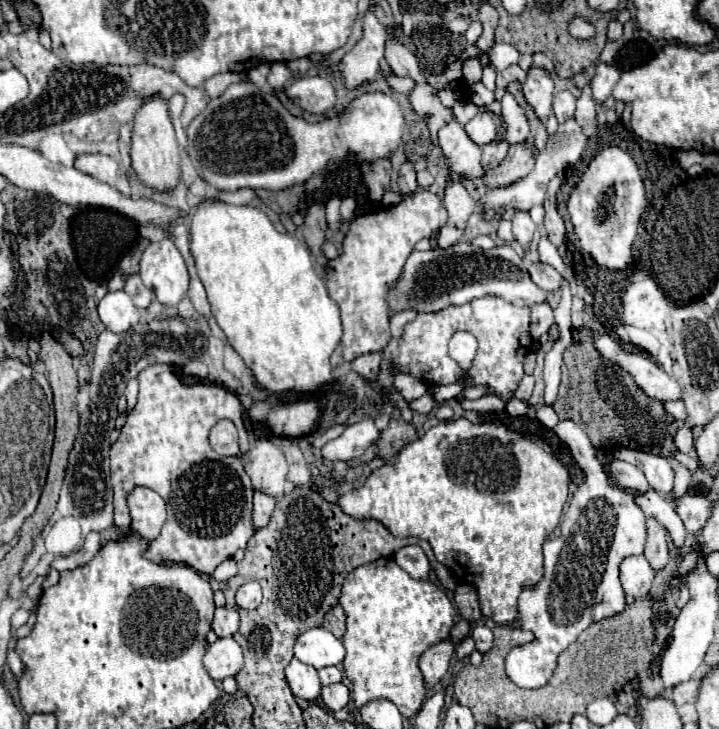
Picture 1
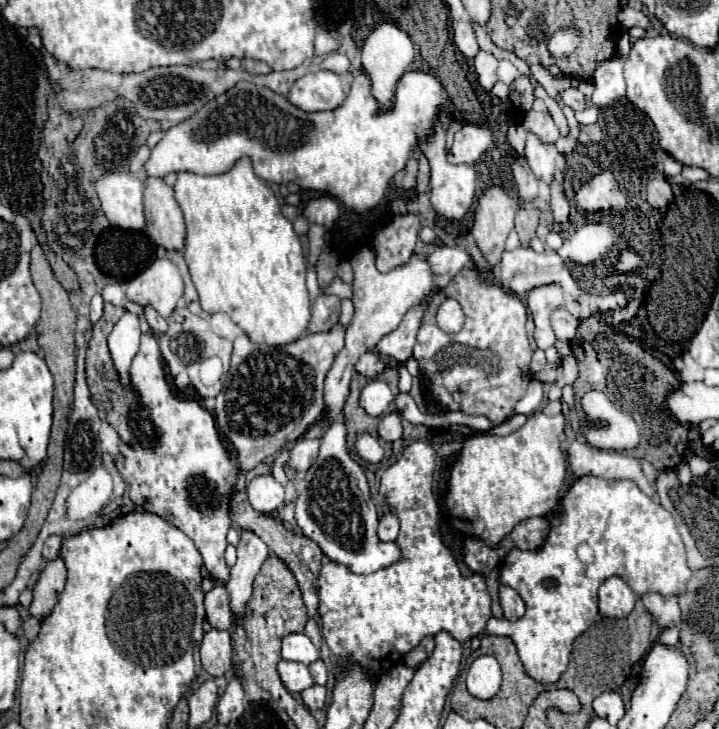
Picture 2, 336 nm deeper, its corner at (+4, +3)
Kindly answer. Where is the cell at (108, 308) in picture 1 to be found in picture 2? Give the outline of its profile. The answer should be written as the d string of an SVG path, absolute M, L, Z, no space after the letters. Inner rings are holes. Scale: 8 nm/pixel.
M125 311L125 315L115 323L113 331L107 337L109 353L119 371L121 385L129 383L129 367L139 351L139 335L139 317L135 313Z

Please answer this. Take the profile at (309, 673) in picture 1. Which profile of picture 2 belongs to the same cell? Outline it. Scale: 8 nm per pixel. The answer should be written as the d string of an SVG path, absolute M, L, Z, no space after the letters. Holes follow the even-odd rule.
M279 661L279 675L281 675L281 681L283 685L287 687L287 691L291 693L301 693L303 689L311 687L315 681L309 673L309 669L301 663L293 663L293 661Z

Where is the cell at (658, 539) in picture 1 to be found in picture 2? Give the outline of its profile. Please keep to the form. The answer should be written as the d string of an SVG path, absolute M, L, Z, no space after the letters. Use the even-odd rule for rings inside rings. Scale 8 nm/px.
M645 593L641 597L641 601L643 601L645 609L657 619L657 623L661 627L669 627L669 625L675 625L681 621L681 611L679 611L675 595L663 597L659 593Z

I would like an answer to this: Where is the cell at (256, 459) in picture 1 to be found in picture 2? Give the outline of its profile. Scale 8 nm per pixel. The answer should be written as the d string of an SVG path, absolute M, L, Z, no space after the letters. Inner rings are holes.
M267 473L267 475L257 475L251 479L251 483L247 485L247 495L253 509L261 513L271 513L283 507L285 489L273 479L271 473Z

